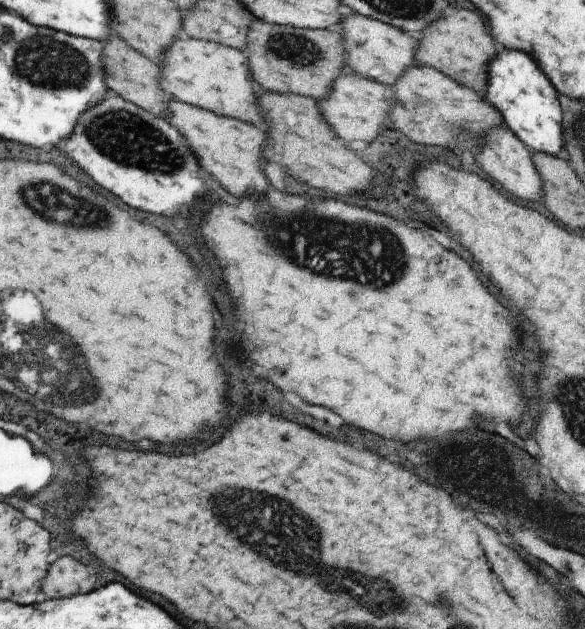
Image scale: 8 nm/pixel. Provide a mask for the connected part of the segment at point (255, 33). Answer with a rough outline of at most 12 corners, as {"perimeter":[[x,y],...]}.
{"perimeter":[[254,19],[252,80],[324,100],[348,71],[340,30]]}

